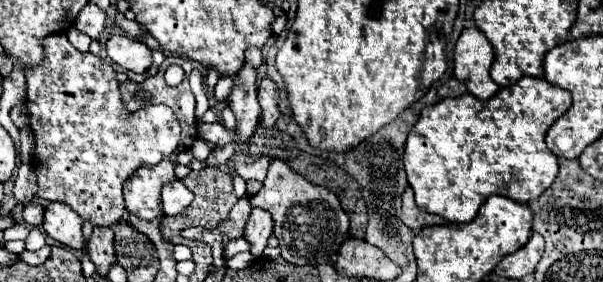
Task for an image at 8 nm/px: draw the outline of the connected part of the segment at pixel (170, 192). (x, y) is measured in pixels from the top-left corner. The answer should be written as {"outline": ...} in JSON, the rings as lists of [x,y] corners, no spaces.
{"outline":[[[172,181],[164,185],[162,191],[162,211],[164,215],[178,215],[192,203],[192,191],[182,181]]]}

